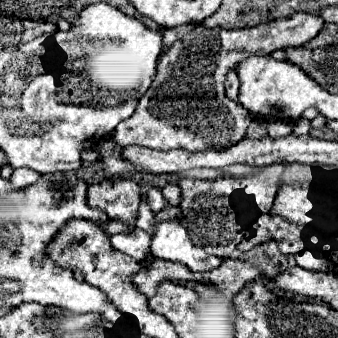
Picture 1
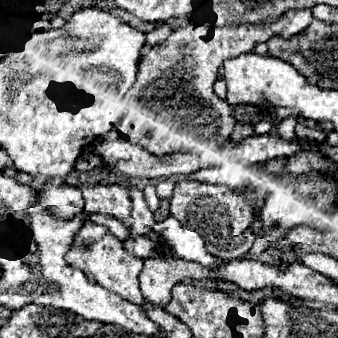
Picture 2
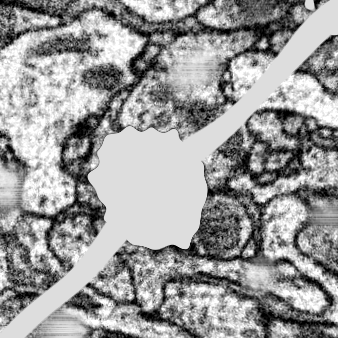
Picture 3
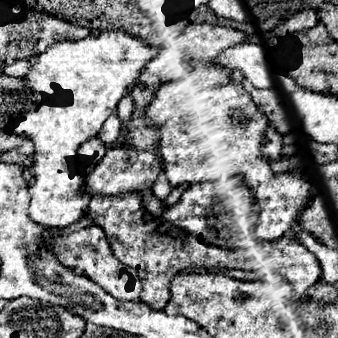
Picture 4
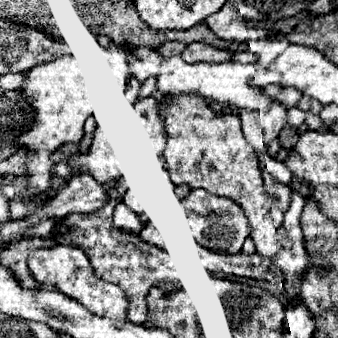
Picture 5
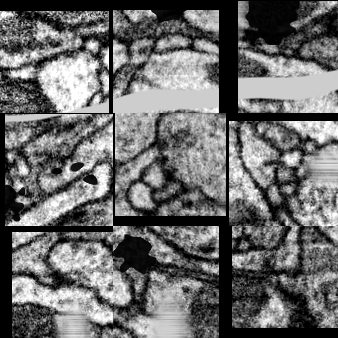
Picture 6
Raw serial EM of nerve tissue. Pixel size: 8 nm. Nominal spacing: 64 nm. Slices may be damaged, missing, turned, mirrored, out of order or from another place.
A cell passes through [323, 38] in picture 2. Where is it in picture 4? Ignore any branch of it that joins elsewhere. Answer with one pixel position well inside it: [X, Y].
[312, 56]

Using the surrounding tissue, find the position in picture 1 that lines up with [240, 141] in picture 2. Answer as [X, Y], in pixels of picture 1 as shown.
[254, 144]

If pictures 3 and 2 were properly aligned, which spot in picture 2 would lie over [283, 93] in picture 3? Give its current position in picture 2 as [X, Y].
[264, 82]

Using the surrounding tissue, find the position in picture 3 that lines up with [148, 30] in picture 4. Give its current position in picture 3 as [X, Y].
[128, 24]

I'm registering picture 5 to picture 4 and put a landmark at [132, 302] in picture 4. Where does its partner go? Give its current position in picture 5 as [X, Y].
[113, 317]

